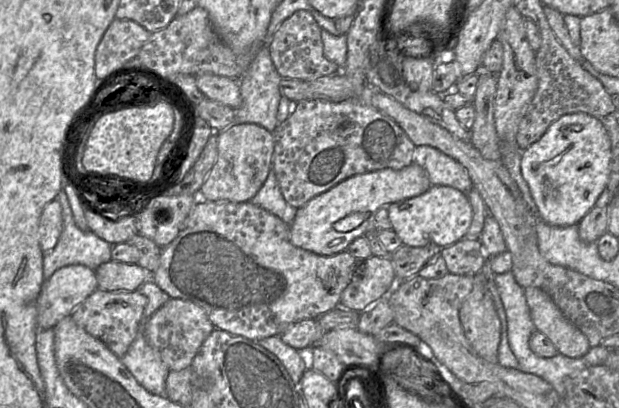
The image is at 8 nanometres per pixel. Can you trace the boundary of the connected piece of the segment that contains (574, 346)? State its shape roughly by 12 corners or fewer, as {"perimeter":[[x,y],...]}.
{"perimeter":[[545,291],[524,293],[536,330],[560,354],[580,358],[586,335]]}

